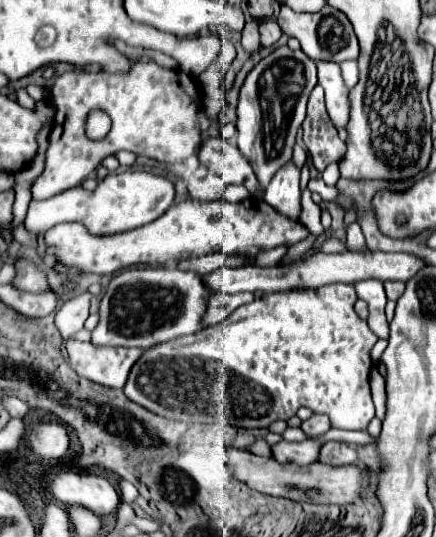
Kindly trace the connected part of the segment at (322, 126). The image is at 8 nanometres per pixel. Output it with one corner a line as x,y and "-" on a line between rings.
317,84
307,102
307,118
303,122
303,142
311,154
313,166
323,172
323,168
331,162
339,162
347,146
341,142
335,126
331,124
325,110
323,88

